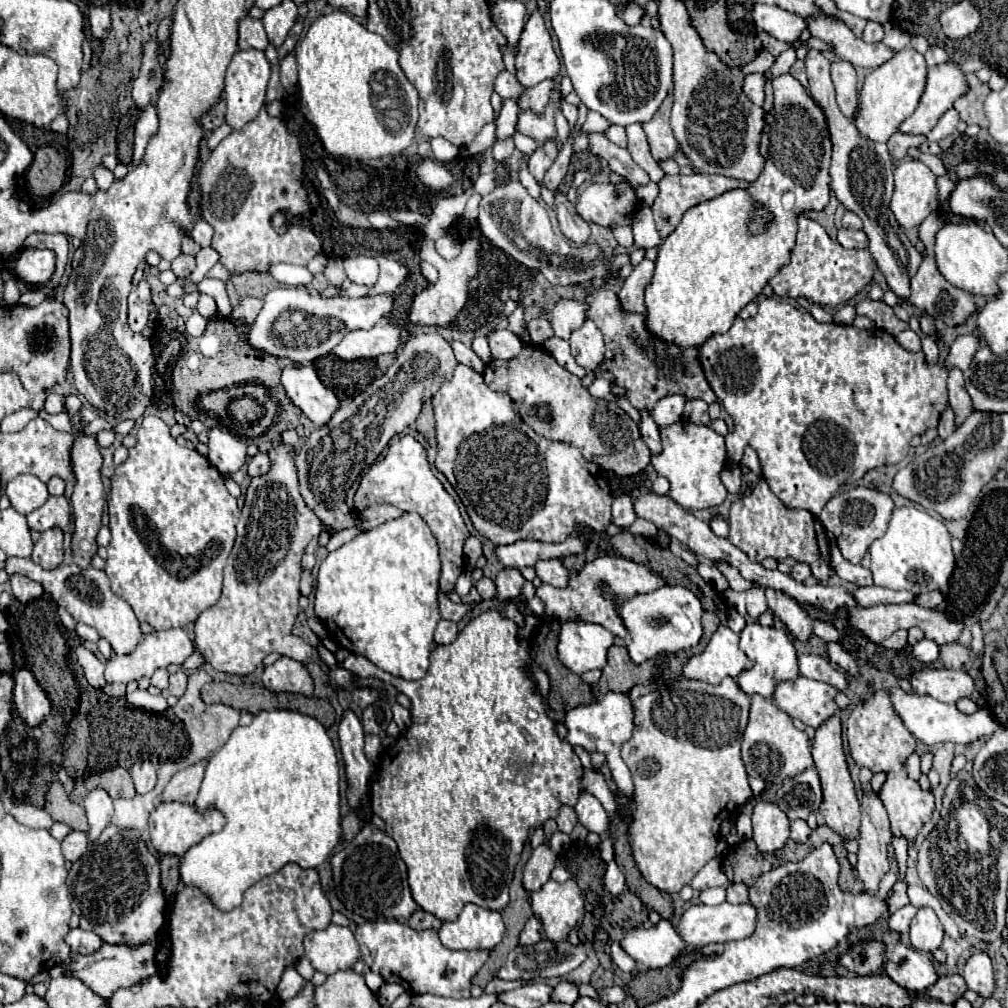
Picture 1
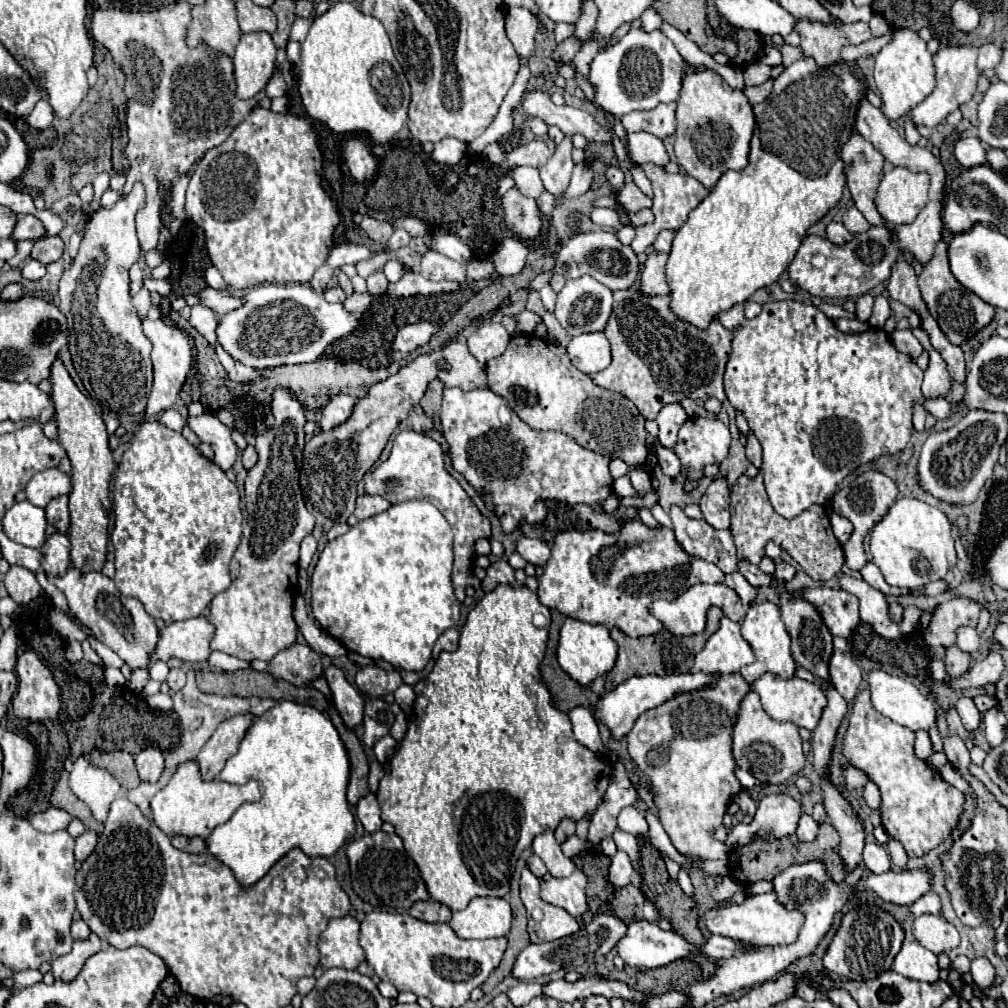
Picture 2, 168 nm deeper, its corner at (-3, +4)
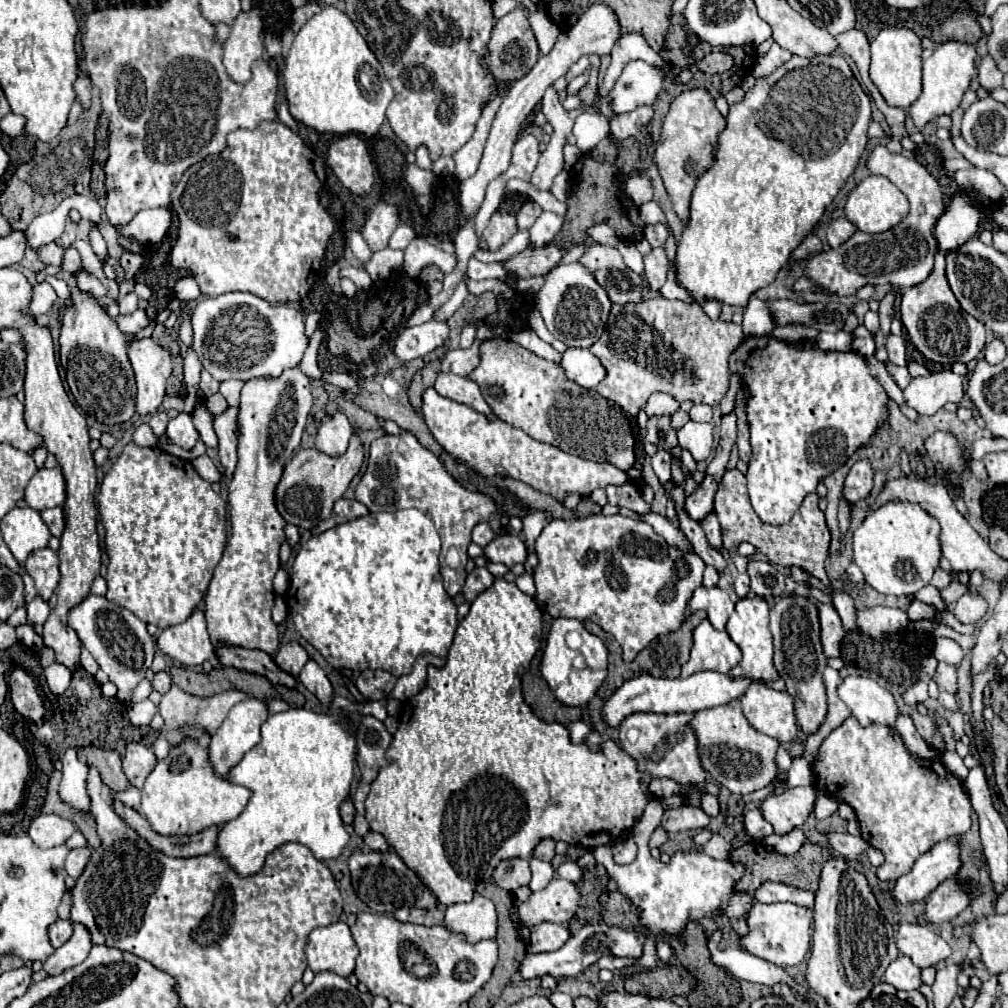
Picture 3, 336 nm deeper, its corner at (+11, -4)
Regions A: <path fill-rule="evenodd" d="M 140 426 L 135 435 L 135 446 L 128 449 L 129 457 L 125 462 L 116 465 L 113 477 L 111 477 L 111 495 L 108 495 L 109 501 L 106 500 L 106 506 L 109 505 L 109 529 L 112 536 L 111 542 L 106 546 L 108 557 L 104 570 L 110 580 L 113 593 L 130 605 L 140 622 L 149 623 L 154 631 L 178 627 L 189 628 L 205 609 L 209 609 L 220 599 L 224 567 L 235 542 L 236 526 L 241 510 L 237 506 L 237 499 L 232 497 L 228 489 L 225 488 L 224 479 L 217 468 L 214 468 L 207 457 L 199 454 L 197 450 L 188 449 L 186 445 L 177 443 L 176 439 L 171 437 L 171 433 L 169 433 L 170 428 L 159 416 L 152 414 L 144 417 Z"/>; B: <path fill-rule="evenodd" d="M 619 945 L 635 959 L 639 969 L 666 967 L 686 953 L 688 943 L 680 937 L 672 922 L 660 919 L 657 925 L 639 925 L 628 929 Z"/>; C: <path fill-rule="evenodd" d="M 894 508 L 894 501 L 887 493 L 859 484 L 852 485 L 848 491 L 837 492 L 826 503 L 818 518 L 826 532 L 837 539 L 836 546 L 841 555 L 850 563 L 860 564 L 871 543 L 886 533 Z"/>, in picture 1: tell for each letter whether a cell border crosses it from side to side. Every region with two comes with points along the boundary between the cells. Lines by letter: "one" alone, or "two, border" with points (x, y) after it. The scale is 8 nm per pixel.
A: one
B: one
C: one

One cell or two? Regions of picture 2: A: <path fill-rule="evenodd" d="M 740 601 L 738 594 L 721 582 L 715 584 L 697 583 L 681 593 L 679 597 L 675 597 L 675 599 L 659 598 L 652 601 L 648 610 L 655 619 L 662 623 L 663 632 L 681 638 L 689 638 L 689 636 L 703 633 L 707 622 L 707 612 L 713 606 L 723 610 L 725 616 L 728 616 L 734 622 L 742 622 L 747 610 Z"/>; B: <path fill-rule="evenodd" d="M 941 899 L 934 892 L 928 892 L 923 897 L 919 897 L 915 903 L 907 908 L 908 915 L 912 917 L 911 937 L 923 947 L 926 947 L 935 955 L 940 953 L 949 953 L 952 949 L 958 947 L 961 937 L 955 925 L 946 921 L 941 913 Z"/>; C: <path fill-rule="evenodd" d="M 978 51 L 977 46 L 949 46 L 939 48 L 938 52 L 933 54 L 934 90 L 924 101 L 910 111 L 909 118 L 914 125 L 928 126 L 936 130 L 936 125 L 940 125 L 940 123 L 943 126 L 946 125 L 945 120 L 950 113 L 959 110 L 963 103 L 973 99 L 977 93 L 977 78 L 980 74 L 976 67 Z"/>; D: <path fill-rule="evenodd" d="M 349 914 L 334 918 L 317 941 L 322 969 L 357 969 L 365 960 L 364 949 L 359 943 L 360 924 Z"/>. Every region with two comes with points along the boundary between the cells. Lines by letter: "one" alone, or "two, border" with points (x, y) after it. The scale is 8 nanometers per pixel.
A: one
B: two, border (939, 914), (923, 913), (912, 918)
C: one
D: one

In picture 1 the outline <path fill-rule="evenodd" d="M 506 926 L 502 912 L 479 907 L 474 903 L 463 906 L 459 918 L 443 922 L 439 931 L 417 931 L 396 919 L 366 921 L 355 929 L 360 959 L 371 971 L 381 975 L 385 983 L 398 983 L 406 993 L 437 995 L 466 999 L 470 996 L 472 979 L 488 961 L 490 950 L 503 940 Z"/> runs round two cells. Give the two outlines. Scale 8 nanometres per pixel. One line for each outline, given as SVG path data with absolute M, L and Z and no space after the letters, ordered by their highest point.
M469 903L463 906L457 920L443 922L438 934L449 949L492 950L503 940L505 931L502 912Z
M396 919L366 921L357 926L354 937L359 944L360 959L370 970L381 975L385 983L398 983L412 996L430 994L452 999L469 998L472 979L490 955L487 949L449 949L441 943L438 931L417 931L405 921Z

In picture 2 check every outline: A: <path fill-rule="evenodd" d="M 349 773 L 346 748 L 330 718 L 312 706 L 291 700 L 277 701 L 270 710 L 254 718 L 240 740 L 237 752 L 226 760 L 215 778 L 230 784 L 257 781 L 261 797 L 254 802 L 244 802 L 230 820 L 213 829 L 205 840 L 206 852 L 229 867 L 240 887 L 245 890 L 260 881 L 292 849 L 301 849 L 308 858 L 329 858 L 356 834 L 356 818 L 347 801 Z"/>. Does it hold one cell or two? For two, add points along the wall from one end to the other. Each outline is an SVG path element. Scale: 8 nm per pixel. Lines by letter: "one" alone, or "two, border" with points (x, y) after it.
A: one

